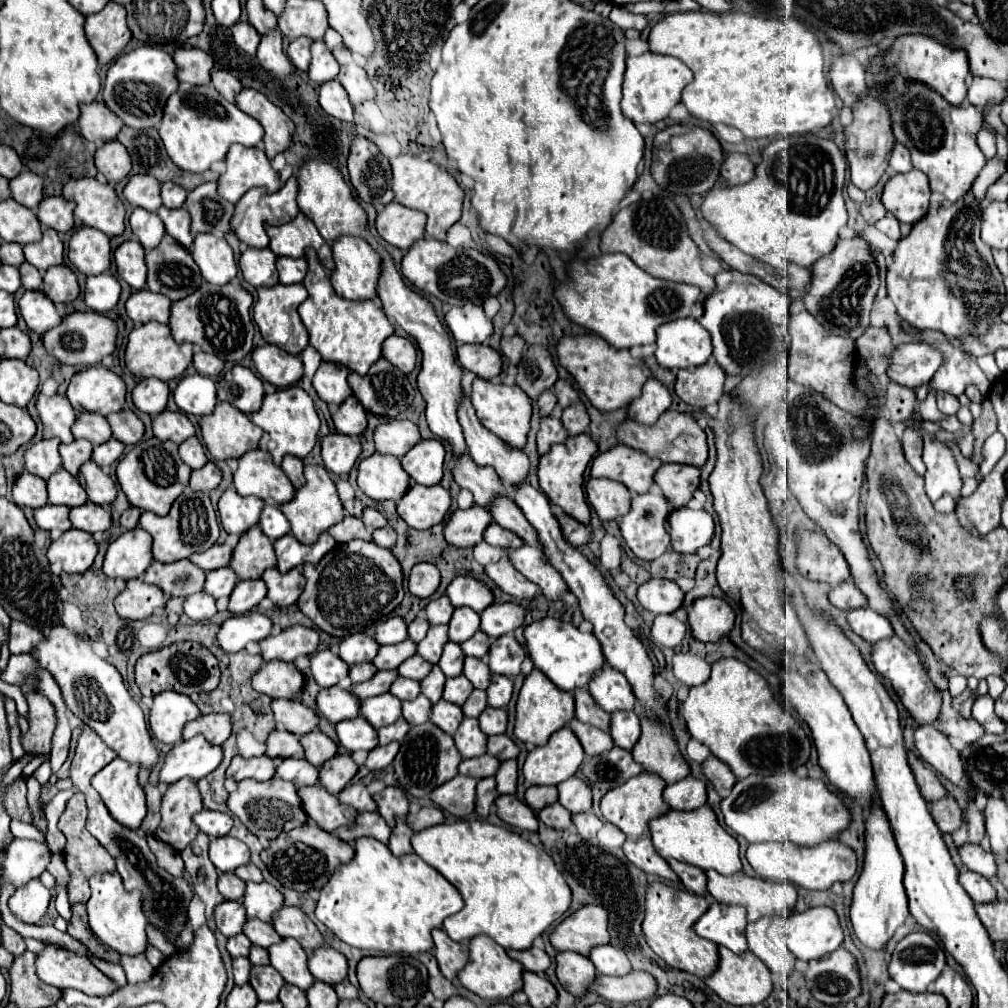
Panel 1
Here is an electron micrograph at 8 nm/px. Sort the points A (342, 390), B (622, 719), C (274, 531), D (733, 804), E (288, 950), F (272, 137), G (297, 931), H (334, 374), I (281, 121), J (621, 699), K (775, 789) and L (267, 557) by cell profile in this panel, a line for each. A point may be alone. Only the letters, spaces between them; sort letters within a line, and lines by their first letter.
A H
B
C
D K
E
F I
G
J
L

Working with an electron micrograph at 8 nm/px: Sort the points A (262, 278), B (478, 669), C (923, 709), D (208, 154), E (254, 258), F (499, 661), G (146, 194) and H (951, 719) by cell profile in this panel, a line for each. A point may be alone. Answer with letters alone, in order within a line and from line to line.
A E
B
C
D
F
G
H

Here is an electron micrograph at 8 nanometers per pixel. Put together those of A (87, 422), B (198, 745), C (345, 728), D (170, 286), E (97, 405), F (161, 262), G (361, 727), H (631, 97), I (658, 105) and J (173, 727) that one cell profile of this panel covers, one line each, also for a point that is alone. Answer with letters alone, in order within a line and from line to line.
A
B
C G
D F
E
H I
J

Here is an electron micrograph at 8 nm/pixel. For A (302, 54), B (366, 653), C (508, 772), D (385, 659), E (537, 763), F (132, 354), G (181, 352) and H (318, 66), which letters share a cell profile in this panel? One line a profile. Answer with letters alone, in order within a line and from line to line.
A
B
C
D
E
F G
H

